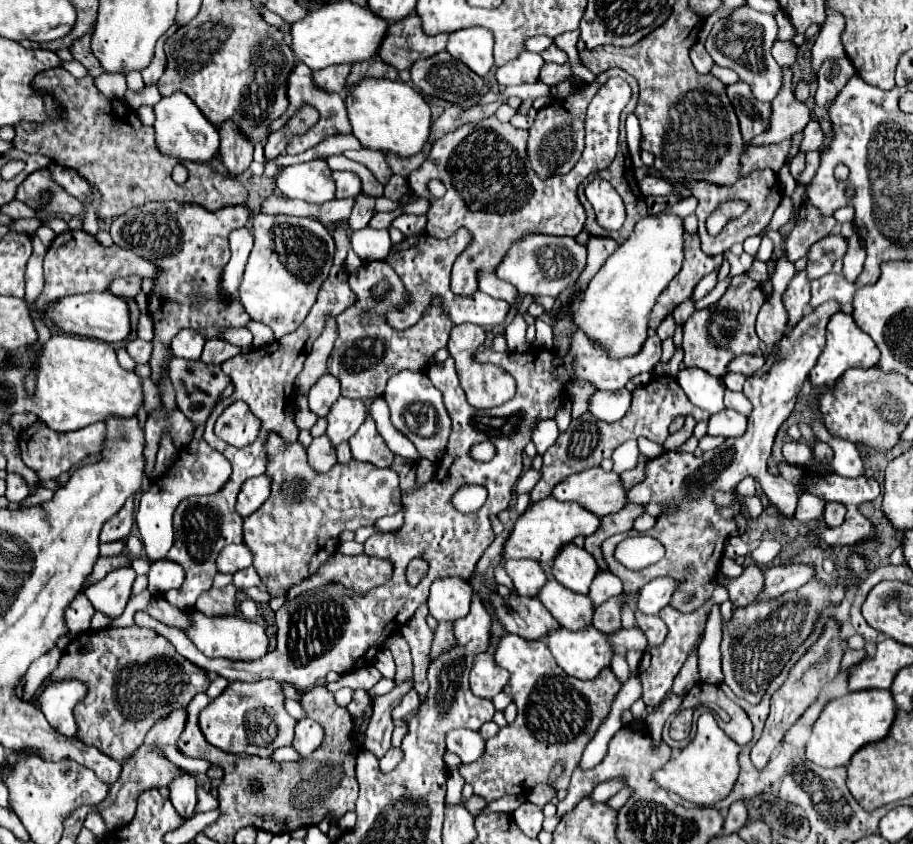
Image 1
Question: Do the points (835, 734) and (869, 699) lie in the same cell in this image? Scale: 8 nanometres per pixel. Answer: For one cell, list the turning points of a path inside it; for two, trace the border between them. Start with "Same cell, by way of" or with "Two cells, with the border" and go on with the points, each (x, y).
Same cell, by way of (863, 724)

